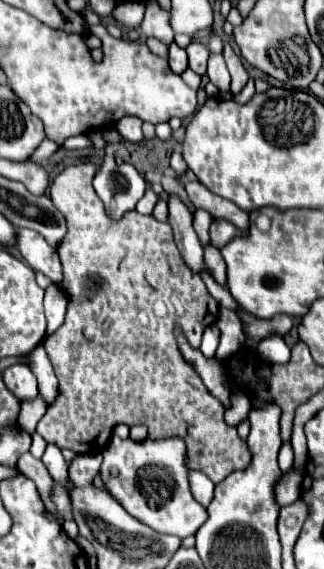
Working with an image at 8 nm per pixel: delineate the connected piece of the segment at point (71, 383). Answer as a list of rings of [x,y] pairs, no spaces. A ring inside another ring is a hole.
[[[92,163],[72,165],[58,173],[50,187],[50,197],[54,205],[62,209],[68,223],[68,233],[58,245],[58,253],[64,267],[62,289],[68,293],[70,303],[64,325],[46,339],[46,351],[60,381],[60,395],[40,419],[36,431],[48,443],[56,443],[60,449],[66,447],[76,455],[82,455],[102,453],[106,439],[118,423],[126,423],[130,427],[144,423],[148,425],[150,437],[180,435],[188,447],[190,469],[204,473],[214,484],[220,483],[232,471],[246,469],[252,453],[248,443],[240,439],[236,427],[224,421],[222,403],[210,395],[196,371],[184,361],[172,335],[174,325],[180,325],[188,343],[198,349],[202,331],[216,321],[220,305],[208,289],[204,289],[202,277],[194,277],[194,273],[182,265],[182,255],[178,253],[174,233],[168,223],[160,223],[154,217],[140,215],[136,211],[126,213],[122,221],[110,221],[110,217],[106,217],[102,201],[92,187],[94,173],[96,167]],[[86,273],[102,277],[102,289],[98,289],[94,297],[82,297],[82,281],[86,279]]]

